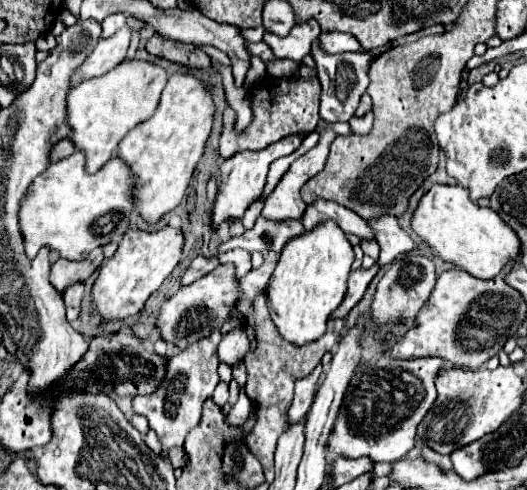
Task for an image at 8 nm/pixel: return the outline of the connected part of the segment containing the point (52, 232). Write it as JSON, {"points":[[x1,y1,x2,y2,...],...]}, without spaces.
{"points":[[80,151,52,163,34,179,20,203,20,231,26,257,34,259,42,247,48,247,50,251,58,251,62,259,78,261,86,259,94,247,102,247,110,241,118,243,130,227,128,215,134,213,130,199,132,181,132,171,118,157,110,159,94,175,84,171,84,155]]}

